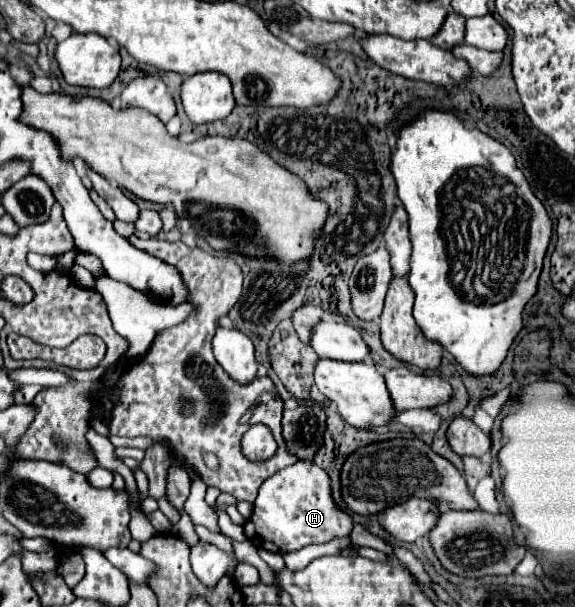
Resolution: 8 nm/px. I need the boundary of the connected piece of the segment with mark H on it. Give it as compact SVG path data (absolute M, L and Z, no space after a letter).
M298 461L274 477L268 477L254 501L252 517L244 523L244 533L252 545L270 545L274 553L290 553L302 545L328 543L334 537L348 537L352 519L332 501L326 471L310 461Z

